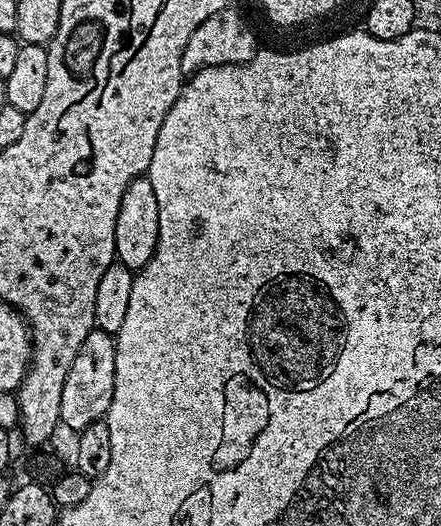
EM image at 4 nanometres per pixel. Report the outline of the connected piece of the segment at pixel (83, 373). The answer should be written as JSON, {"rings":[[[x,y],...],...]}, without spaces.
{"rings":[[[92,328],[89,338],[81,342],[81,350],[77,350],[77,358],[73,358],[73,366],[69,366],[69,375],[65,377],[65,387],[61,389],[59,422],[64,429],[72,428],[72,433],[78,434],[85,426],[106,417],[113,402],[113,378],[116,370],[114,335],[102,332],[100,328]]]}

